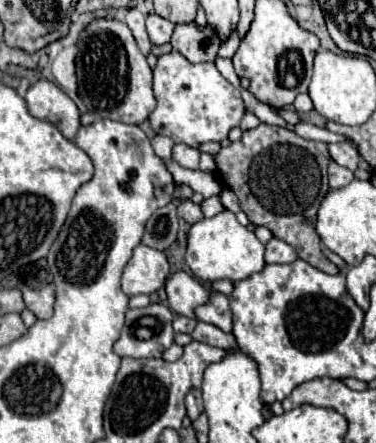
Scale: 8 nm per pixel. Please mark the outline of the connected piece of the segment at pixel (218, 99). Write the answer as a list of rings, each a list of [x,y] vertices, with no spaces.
[[[171,51],[161,55],[153,69],[153,91],[157,107],[149,115],[151,127],[159,135],[171,137],[175,143],[187,143],[197,147],[205,141],[221,143],[227,133],[239,125],[245,107],[241,101],[241,89],[231,85],[215,67],[215,63],[189,63],[179,53]]]

